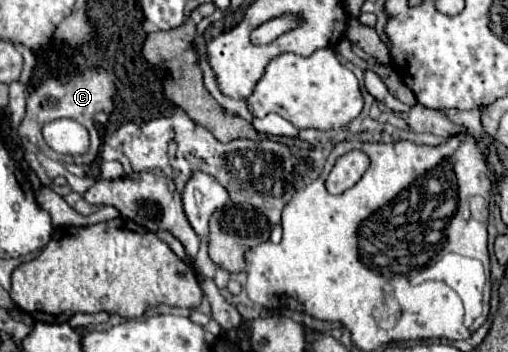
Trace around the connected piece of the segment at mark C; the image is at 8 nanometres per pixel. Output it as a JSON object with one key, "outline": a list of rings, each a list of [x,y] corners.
{"outline":[[[87,69],[75,77],[71,77],[67,83],[61,83],[59,79],[55,77],[47,77],[29,97],[27,97],[27,113],[25,113],[25,119],[21,121],[19,125],[19,135],[27,141],[31,141],[33,145],[37,145],[47,157],[51,159],[57,159],[57,161],[63,161],[63,163],[77,163],[79,159],[75,159],[73,155],[59,155],[55,153],[53,149],[49,149],[49,145],[43,141],[43,135],[41,135],[41,125],[53,121],[53,119],[75,119],[79,123],[83,123],[87,129],[89,129],[89,135],[91,135],[91,147],[89,147],[89,153],[85,153],[85,157],[81,157],[81,163],[85,165],[91,165],[97,157],[99,157],[99,151],[101,151],[101,135],[95,127],[95,115],[99,111],[103,113],[111,113],[115,107],[115,75],[105,71],[105,69]]]}

